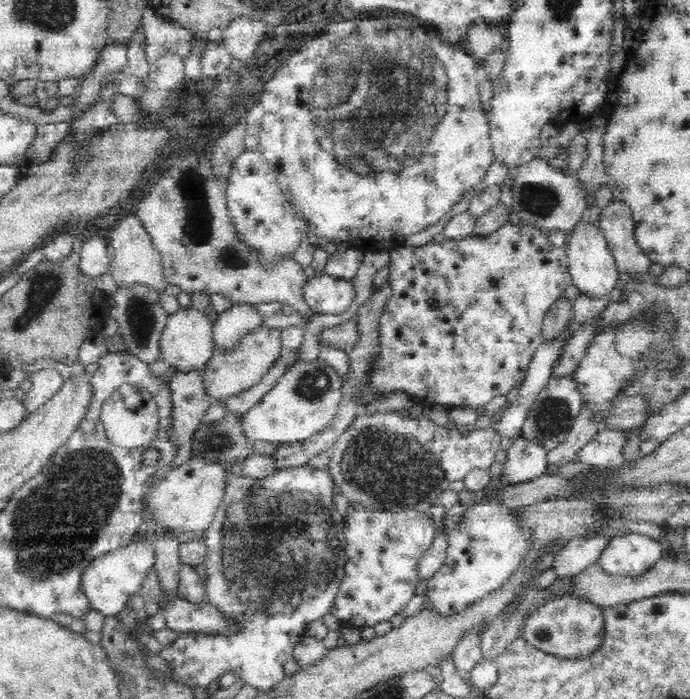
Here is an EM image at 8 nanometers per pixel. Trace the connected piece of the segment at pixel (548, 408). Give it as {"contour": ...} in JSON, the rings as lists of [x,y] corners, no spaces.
{"contour":[[[570,375],[552,376],[548,384],[538,394],[538,398],[532,404],[530,410],[528,410],[528,416],[524,420],[520,435],[525,440],[536,442],[547,452],[555,450],[567,440],[568,430],[570,430],[570,426],[574,424],[576,418],[579,417],[582,407],[582,397],[576,389],[574,379]]]}

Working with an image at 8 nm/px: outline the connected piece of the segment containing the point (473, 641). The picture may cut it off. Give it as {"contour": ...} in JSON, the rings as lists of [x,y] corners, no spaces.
{"contour":[[[480,624],[480,626],[472,628],[472,630],[468,630],[466,634],[462,634],[462,638],[458,640],[456,648],[454,648],[453,653],[450,655],[455,663],[457,674],[465,682],[470,680],[471,668],[484,659],[481,649],[481,636],[488,625],[490,624]]]}

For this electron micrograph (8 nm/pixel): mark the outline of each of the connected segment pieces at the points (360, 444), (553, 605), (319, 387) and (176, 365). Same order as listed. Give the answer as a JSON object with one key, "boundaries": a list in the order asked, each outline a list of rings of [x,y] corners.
{"boundaries":[[[[396,411],[371,415],[361,412],[340,435],[327,468],[338,492],[348,498],[352,507],[362,506],[365,510],[380,512],[429,511],[442,501],[452,482],[463,480],[472,470],[490,469],[501,458],[501,442],[502,435],[493,426],[468,431],[452,424],[436,425],[419,413],[406,418]]],[[[563,591],[546,598],[546,602],[528,614],[522,637],[545,653],[575,661],[595,653],[602,646],[605,639],[604,611],[605,607],[590,602],[581,594]]],[[[320,357],[314,361],[298,361],[269,390],[260,402],[243,414],[242,431],[248,441],[264,441],[278,445],[302,442],[315,437],[336,416],[343,397],[343,379]]],[[[188,308],[177,310],[168,317],[168,322],[160,339],[160,348],[161,359],[170,364],[170,372],[203,371],[206,368],[214,348],[213,323],[206,315],[205,311]]]]}

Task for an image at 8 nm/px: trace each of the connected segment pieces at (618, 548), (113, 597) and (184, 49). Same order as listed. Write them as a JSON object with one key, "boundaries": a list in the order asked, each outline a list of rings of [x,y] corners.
{"boundaries":[[[[629,532],[609,539],[599,561],[610,575],[640,576],[665,557],[664,549],[665,545],[659,540]]],[[[136,539],[128,546],[122,546],[112,552],[103,553],[93,558],[82,577],[82,587],[95,611],[106,616],[118,616],[125,608],[128,598],[132,598],[142,590],[144,580],[155,570],[156,551],[147,540]]],[[[150,7],[144,11],[142,28],[146,38],[146,58],[150,64],[154,64],[162,55],[169,52],[182,57],[182,60],[194,53],[202,58],[208,47],[222,45],[224,42],[224,30],[215,29],[207,34],[204,41],[198,43],[194,39],[197,34],[192,30],[166,21]]]]}

